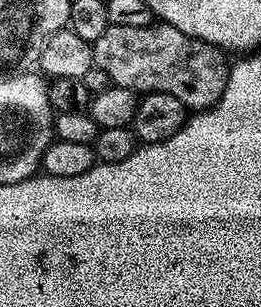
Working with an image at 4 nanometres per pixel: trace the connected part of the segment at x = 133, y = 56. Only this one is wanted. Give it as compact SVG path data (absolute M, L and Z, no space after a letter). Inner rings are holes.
M152 22L148 26L116 26L110 24L100 38L92 45L94 49L94 67L108 74L111 85L126 88L135 94L163 92L172 94L172 98L180 98L187 110L210 108L222 95L226 79L230 73L230 64L226 60L227 53L214 44L204 42L195 36L184 34L184 30L172 27L165 22Z

